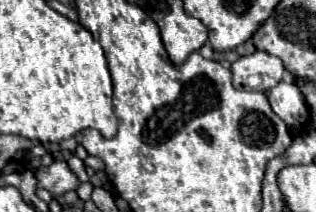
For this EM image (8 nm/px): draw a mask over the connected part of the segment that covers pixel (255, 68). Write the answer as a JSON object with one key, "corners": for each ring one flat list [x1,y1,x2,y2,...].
{"corners":[[256,50,250,56,238,58,232,64,232,74,238,90,266,92,282,80,284,66,280,58]]}

